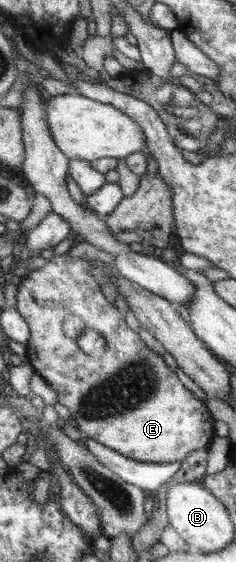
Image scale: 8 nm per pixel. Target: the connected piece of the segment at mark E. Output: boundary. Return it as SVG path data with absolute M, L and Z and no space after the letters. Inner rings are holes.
M69 253L54 256L19 283L16 310L27 320L30 329L27 363L56 391L58 401L68 407L70 421L79 430L127 459L139 463L175 463L183 461L193 450L207 449L216 435L216 420L206 402L185 388L163 357L147 348L139 334L127 326L117 306L104 297L101 286L95 282L91 264L88 259L70 257ZM88 327L106 339L103 351L87 355L79 349L76 339Z

